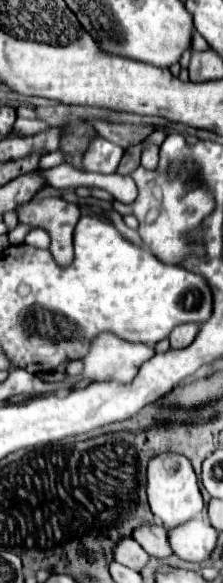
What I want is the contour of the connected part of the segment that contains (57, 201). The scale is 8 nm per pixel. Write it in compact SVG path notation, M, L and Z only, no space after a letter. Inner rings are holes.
M61 197L33 198L18 209L20 223L40 227L50 235L50 253L60 267L70 265L74 259L72 231L80 216L79 206Z

